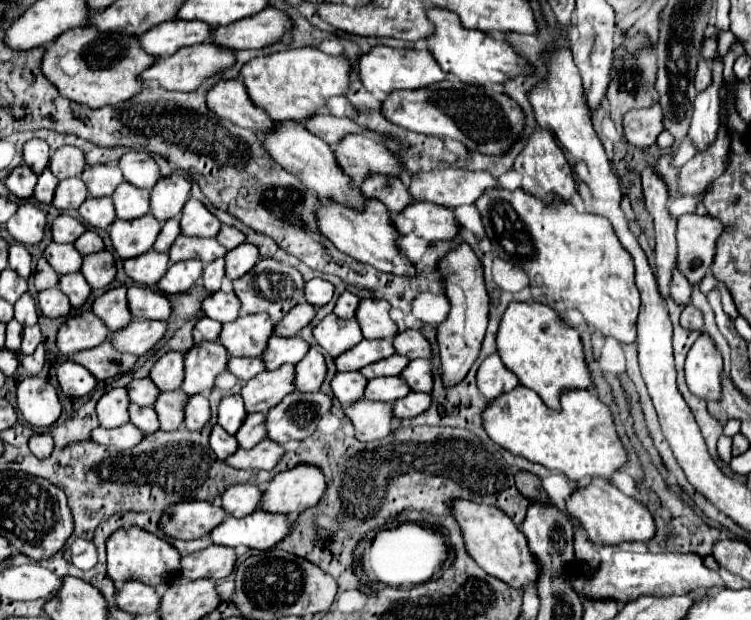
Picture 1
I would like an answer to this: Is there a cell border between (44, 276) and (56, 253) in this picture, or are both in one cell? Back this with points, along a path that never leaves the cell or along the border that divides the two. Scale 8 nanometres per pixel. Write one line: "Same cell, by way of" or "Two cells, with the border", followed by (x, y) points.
Two cells, with the border (43, 256), (47, 259), (47, 262), (51, 263), (51, 266), (60, 274), (60, 276)

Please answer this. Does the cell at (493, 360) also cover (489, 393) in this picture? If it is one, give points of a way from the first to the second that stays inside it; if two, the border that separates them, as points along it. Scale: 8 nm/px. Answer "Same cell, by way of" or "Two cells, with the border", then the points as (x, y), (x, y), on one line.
Same cell, by way of (480, 383)

